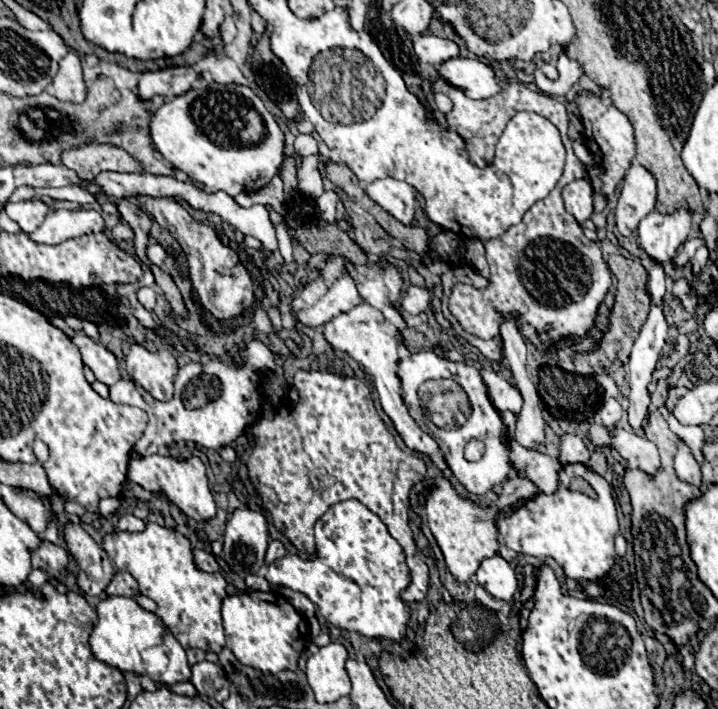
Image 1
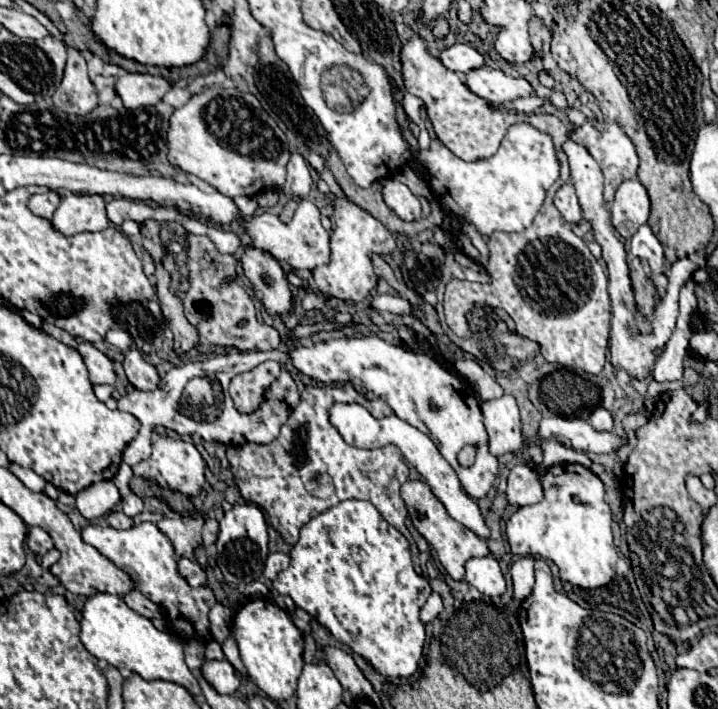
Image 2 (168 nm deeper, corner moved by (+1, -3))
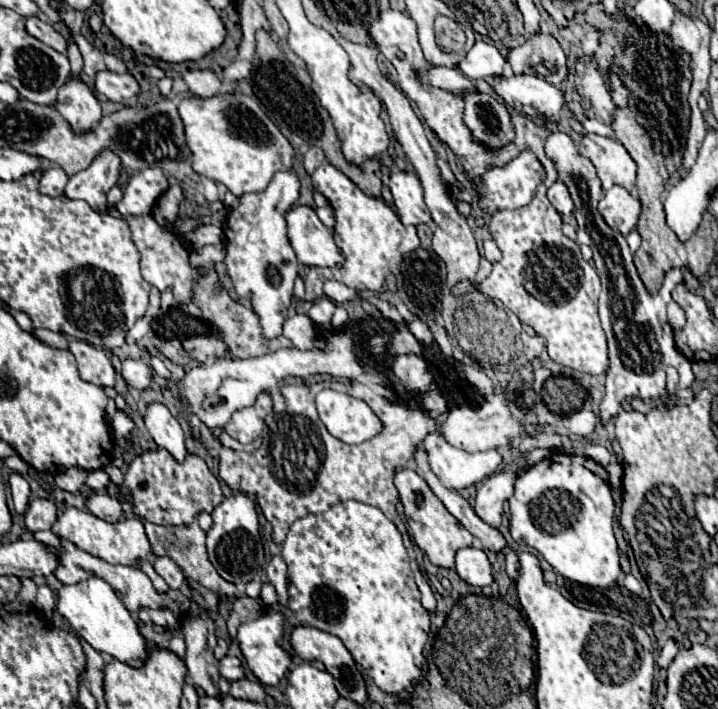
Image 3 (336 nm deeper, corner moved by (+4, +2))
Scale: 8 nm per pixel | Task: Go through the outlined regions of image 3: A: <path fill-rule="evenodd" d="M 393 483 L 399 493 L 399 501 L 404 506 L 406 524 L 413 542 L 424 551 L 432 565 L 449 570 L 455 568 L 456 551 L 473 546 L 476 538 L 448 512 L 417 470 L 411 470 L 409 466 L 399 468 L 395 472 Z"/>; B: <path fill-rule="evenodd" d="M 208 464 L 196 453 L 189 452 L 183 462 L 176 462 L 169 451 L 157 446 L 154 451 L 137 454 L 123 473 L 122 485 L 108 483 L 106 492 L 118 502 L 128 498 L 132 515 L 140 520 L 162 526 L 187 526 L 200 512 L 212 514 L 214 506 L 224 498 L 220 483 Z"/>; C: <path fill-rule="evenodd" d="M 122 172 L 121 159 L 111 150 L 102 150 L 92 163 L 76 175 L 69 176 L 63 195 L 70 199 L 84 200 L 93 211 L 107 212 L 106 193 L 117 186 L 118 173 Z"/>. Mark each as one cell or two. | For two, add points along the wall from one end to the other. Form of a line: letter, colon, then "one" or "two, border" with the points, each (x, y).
A: one
B: one
C: one

